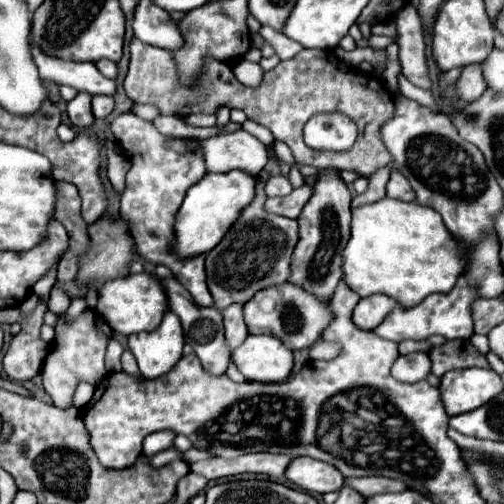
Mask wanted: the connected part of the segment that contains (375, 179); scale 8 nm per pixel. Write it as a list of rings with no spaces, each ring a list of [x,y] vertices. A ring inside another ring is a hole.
[[[381,167],[381,171],[375,171],[369,179],[369,189],[367,193],[363,195],[357,195],[351,203],[351,207],[359,207],[361,203],[375,203],[379,199],[385,197],[385,185],[387,185],[387,179],[389,179],[389,173],[391,173],[391,167]]]

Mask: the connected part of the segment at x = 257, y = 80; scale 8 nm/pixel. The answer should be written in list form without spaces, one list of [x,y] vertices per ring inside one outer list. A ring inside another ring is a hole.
[[[241,59],[239,63],[233,65],[233,73],[239,83],[243,83],[247,87],[259,87],[265,71],[259,67],[259,63],[251,63],[247,59]]]

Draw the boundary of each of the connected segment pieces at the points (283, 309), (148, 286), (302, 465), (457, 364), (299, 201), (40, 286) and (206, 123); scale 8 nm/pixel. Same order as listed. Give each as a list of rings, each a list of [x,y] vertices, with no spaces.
[[[291,283],[259,291],[253,299],[249,299],[249,303],[245,303],[243,313],[249,333],[273,335],[281,339],[281,343],[285,343],[285,347],[289,347],[291,351],[311,347],[317,339],[321,339],[321,331],[325,331],[325,327],[333,319],[333,313],[329,311],[329,301],[317,299],[307,291],[301,291],[301,287],[293,287]]]
[[[137,273],[129,275],[125,279],[113,279],[105,283],[99,291],[99,303],[97,303],[97,315],[109,323],[109,327],[115,333],[121,335],[133,335],[141,331],[155,331],[163,319],[163,315],[169,311],[169,303],[165,299],[165,289],[161,287],[161,279],[153,273]]]
[[[297,457],[289,463],[285,471],[287,479],[309,493],[339,491],[345,477],[329,463],[321,463],[309,457]]]
[[[447,341],[443,347],[433,347],[429,351],[429,359],[433,363],[431,373],[435,377],[443,377],[451,369],[467,369],[467,367],[489,367],[487,359],[479,355],[469,341]]]
[[[303,185],[299,189],[293,189],[291,195],[287,197],[275,197],[275,199],[267,199],[265,201],[265,211],[273,213],[273,215],[281,215],[281,217],[289,217],[289,219],[297,219],[301,209],[305,207],[305,203],[311,197],[311,187]]]
[[[58,263],[48,271],[46,275],[44,275],[32,288],[32,293],[35,295],[39,295],[39,297],[49,297],[50,291],[53,286],[56,284],[56,275],[57,275],[57,267]]]
[[[199,113],[199,115],[189,115],[189,117],[185,117],[183,119],[187,125],[191,125],[191,127],[213,127],[215,125],[215,117],[213,115],[203,115],[203,113]]]

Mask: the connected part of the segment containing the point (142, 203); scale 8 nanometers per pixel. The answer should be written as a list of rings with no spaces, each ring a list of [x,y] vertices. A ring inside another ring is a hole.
[[[133,113],[119,115],[111,131],[125,153],[131,153],[131,169],[127,173],[125,191],[121,195],[121,215],[131,221],[131,231],[137,243],[137,253],[153,265],[167,265],[173,271],[173,277],[191,293],[197,305],[211,307],[213,299],[205,283],[205,255],[197,257],[175,257],[169,247],[175,237],[175,215],[185,199],[189,187],[203,179],[205,161],[201,155],[177,155],[175,151],[167,149],[163,137],[151,121],[145,121]]]

